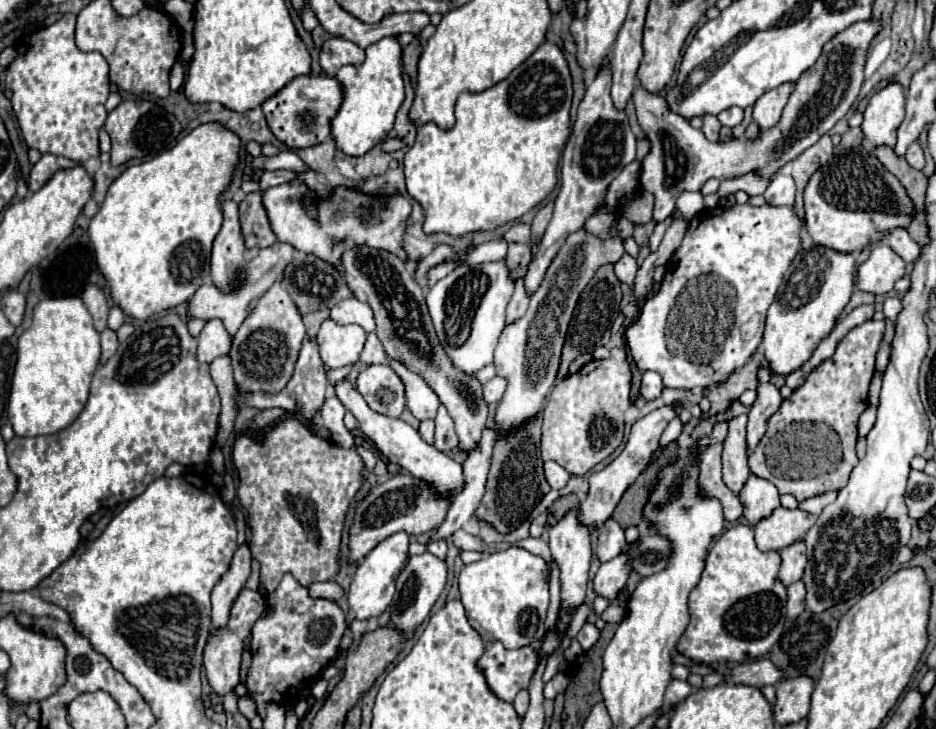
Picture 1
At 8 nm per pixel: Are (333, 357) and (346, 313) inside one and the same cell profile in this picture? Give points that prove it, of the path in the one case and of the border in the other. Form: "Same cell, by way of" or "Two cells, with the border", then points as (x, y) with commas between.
Two cells, with the border (329, 318), (332, 319), (332, 321), (335, 321), (338, 325), (360, 325), (360, 327), (362, 327), (362, 329), (364, 329), (364, 331), (367, 334)

